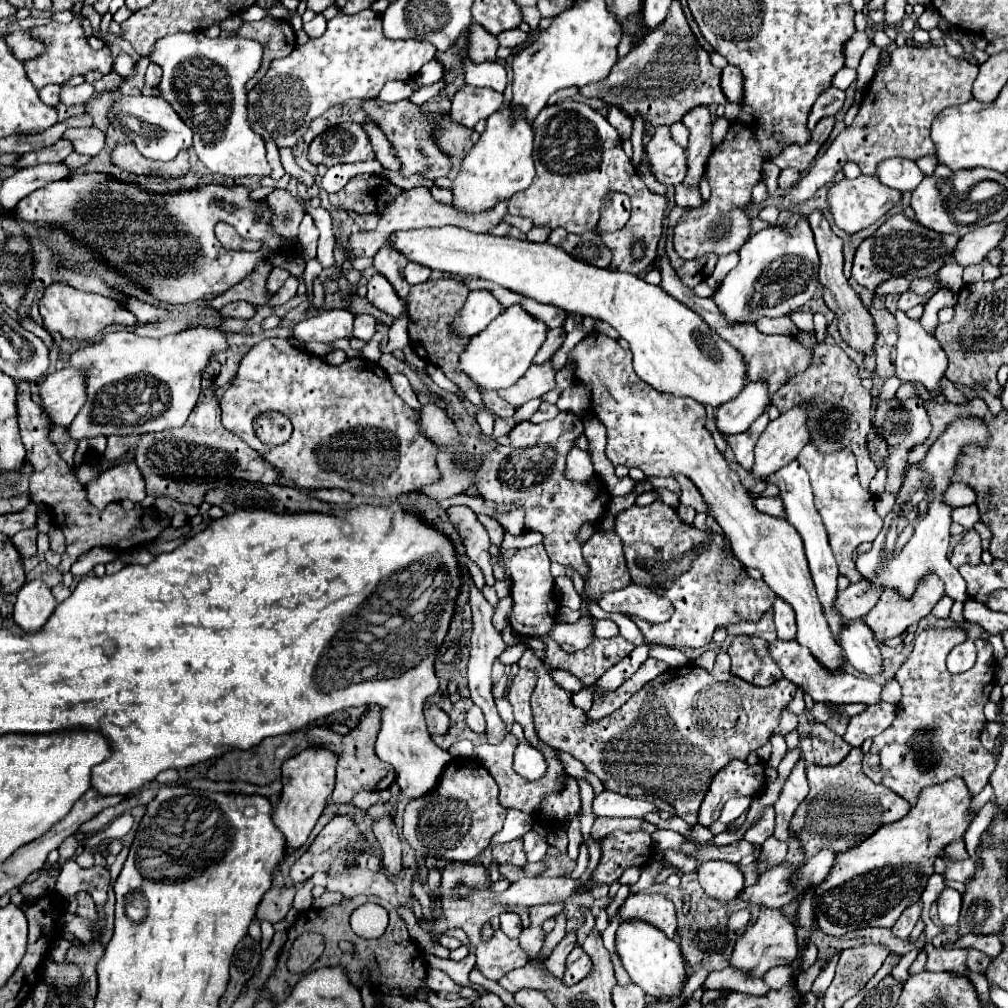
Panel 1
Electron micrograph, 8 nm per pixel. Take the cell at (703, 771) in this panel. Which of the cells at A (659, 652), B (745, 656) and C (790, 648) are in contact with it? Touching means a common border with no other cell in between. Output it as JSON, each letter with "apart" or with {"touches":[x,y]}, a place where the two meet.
{"A":{"touches":[677,667]},"B":{"touches":[742,678]},"C":{"touches":[791,681]}}

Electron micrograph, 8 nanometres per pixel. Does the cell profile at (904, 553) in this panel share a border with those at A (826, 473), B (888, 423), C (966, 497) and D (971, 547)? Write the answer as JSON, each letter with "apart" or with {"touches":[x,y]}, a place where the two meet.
{"A":{"touches":[857,568]},"B":{"touches":[902,479]},"C":{"touches":[945,495]},"D":{"touches":[951,563]}}

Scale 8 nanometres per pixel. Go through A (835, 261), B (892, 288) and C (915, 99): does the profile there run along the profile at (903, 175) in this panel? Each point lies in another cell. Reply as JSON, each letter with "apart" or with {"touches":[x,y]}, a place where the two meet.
{"A":"apart","B":"apart","C":{"touches":[890,158]}}

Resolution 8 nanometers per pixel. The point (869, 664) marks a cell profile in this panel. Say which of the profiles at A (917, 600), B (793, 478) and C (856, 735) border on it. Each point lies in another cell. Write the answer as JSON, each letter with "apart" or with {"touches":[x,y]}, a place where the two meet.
{"A":{"touches":[871,630]},"B":{"touches":[840,631]},"C":"apart"}

